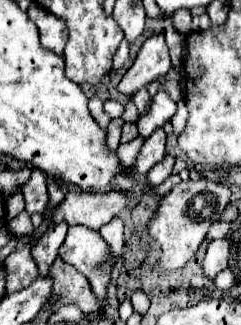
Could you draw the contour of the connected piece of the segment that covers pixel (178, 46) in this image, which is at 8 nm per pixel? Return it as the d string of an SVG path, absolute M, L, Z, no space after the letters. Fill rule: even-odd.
M166 18L166 32L164 32L164 36L166 36L166 44L168 44L168 48L170 48L170 56L172 56L172 66L182 66L182 52L184 52L184 36L182 34L178 34L174 28L172 28L172 24L170 24L170 20Z

